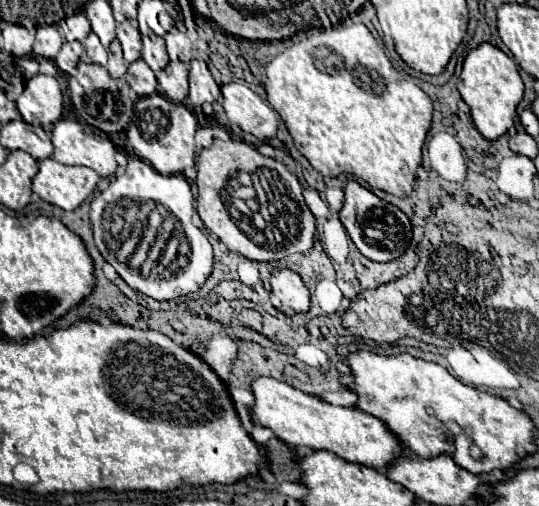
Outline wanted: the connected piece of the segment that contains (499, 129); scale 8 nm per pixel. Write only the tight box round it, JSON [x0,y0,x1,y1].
[457,42,523,140]

